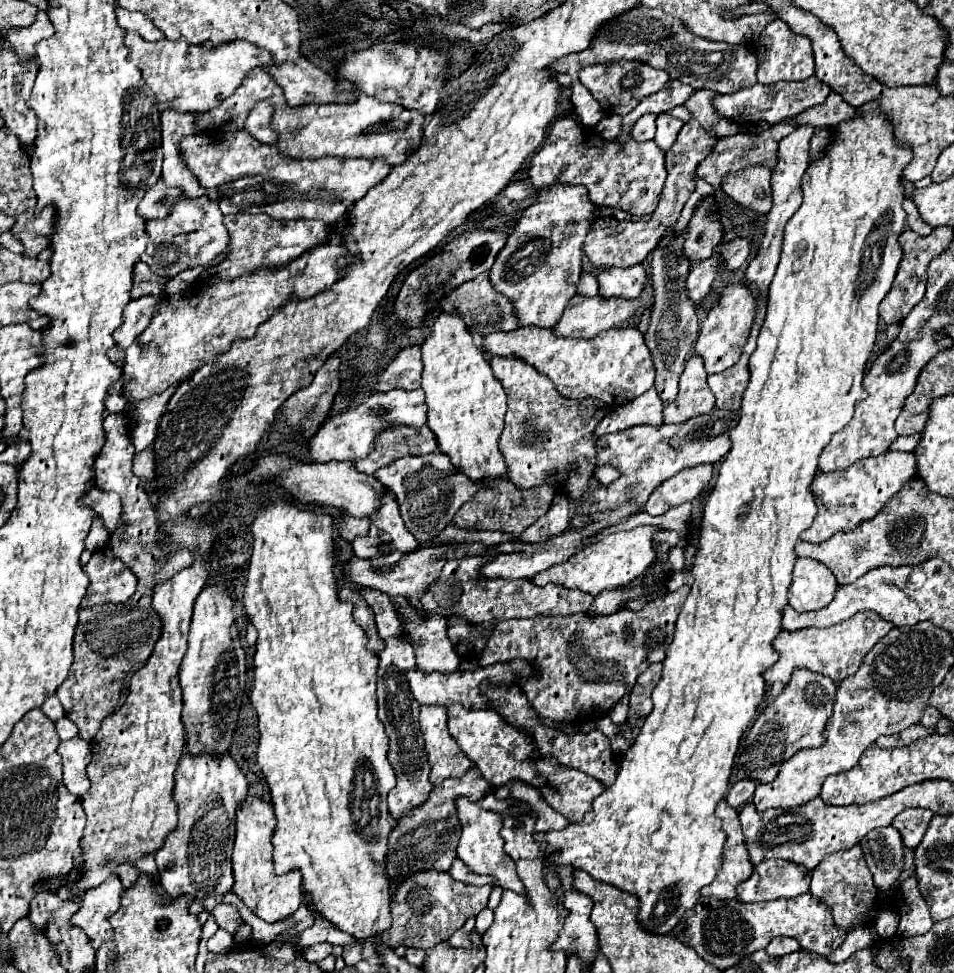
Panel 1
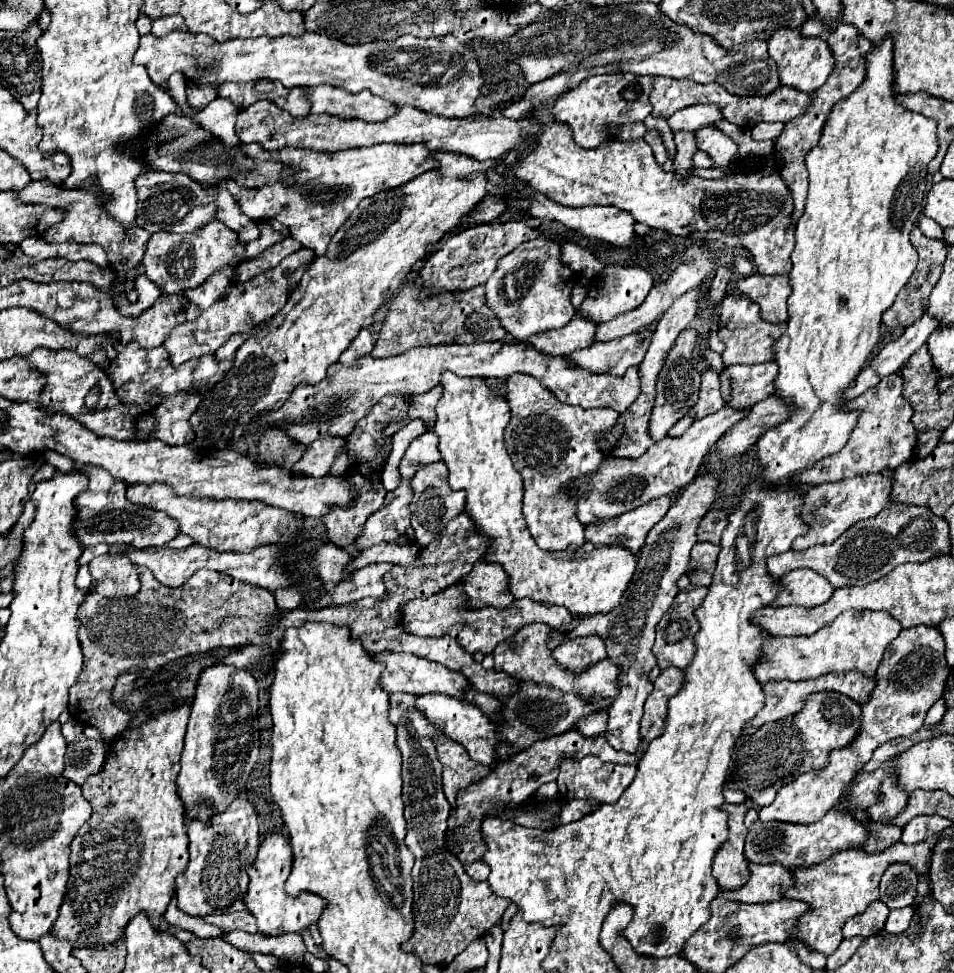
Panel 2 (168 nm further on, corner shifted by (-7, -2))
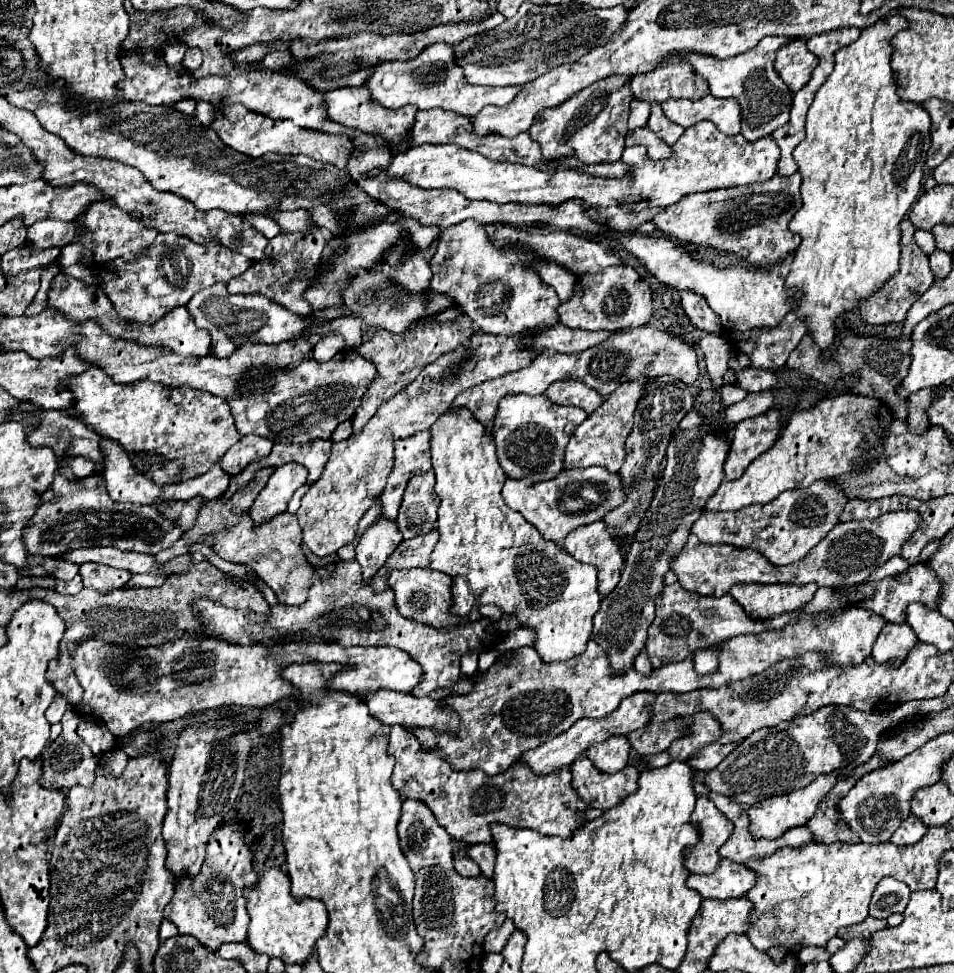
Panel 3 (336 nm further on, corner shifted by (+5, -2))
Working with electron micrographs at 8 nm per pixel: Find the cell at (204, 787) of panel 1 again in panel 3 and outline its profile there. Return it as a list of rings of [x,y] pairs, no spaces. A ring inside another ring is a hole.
[[[220,824],[206,844],[206,860],[196,876],[182,874],[174,898],[164,910],[164,918],[176,924],[180,934],[190,934],[206,948],[214,950],[224,942],[244,942],[248,912],[244,888],[252,888],[258,876],[252,870],[252,852],[244,844],[244,834],[234,824]]]

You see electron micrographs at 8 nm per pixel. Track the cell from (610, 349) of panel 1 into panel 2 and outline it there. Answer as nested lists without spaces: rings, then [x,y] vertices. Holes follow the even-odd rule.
[[[480,342],[480,344],[442,344],[442,346],[422,346],[412,348],[400,356],[392,358],[372,358],[362,356],[354,366],[332,364],[328,376],[316,384],[300,384],[288,398],[288,402],[274,412],[256,418],[256,426],[284,426],[288,438],[300,444],[312,444],[318,438],[346,438],[364,414],[378,404],[386,394],[424,394],[440,384],[440,374],[444,370],[456,376],[480,376],[480,378],[508,378],[512,374],[534,376],[544,388],[548,388],[560,402],[576,404],[582,408],[612,408],[622,414],[640,394],[640,376],[636,368],[630,368],[626,376],[616,378],[610,374],[590,374],[582,368],[566,366],[564,356],[546,356],[534,348],[524,348],[522,344],[500,344],[500,342]]]

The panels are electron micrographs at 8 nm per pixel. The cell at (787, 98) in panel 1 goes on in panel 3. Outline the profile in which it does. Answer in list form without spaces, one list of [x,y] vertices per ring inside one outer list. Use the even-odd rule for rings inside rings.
[[[686,62],[658,66],[652,72],[634,76],[634,98],[650,104],[662,104],[668,98],[700,100],[708,94],[708,84],[700,76],[692,76]]]

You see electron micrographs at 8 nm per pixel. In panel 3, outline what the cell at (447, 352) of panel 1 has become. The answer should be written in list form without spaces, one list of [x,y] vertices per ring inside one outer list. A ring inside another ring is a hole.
[[[464,406],[448,408],[438,416],[430,428],[430,452],[432,470],[436,474],[436,494],[440,498],[436,522],[440,540],[430,556],[430,568],[446,572],[454,578],[452,610],[458,616],[466,616],[474,606],[496,604],[504,608],[506,614],[514,612],[522,626],[536,630],[538,636],[534,648],[544,662],[566,660],[580,654],[590,640],[592,618],[600,610],[602,602],[598,592],[598,568],[578,562],[564,548],[544,540],[536,528],[532,528],[518,512],[506,506],[500,494],[506,474],[498,464],[492,436],[470,410],[464,410]]]

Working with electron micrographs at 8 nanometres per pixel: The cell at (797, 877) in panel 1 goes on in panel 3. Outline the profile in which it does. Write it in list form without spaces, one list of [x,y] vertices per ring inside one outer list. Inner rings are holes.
[[[720,860],[720,866],[714,874],[708,876],[690,874],[686,884],[696,892],[700,892],[702,898],[714,898],[714,900],[742,898],[746,896],[748,890],[754,888],[756,872],[746,868],[744,864]]]

